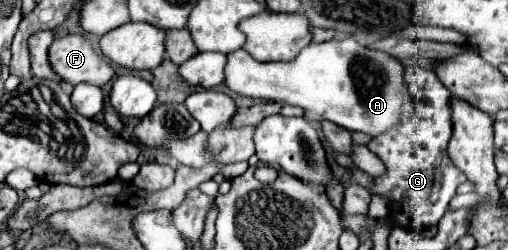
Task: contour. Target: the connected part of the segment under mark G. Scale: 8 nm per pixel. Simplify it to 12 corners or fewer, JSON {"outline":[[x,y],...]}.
{"outline":[[405,71],[415,113],[373,137],[393,223],[437,225],[465,175],[447,159],[451,93]]}

